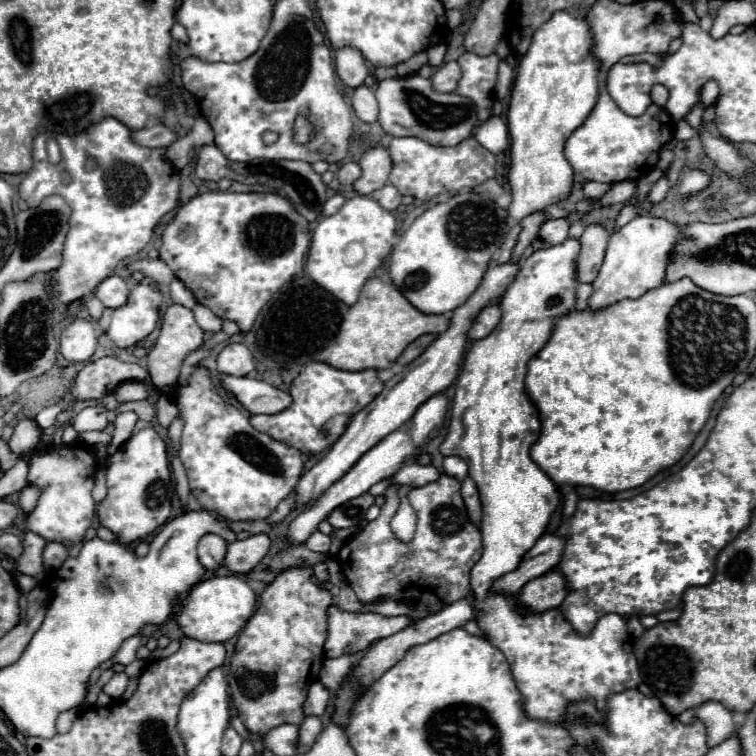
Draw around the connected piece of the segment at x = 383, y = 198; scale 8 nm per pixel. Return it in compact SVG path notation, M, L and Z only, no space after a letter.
M385 185L383 189L377 191L377 201L383 209L395 211L401 205L401 193L393 185Z

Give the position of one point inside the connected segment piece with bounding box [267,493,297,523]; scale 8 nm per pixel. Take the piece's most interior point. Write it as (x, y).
(288, 505)

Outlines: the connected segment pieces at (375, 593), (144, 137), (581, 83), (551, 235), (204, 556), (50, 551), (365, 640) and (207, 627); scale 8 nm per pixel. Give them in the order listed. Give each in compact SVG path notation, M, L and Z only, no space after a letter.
M441 475L437 481L427 483L423 487L415 487L407 493L407 499L417 515L417 531L415 537L409 543L399 541L393 531L391 531L391 519L399 509L399 495L397 495L399 487L389 487L385 497L385 505L381 507L381 513L375 521L371 521L363 531L359 531L355 537L351 537L349 541L343 543L341 551L337 553L337 563L343 571L345 583L355 591L357 599L363 605L373 605L379 601L403 601L415 609L425 609L429 611L429 615L441 611L443 607L447 607L449 603L455 603L459 599L467 599L473 597L471 591L471 569L473 565L479 561L481 557L481 531L479 525L475 525L465 509L465 503L461 499L461 483L451 477L451 475Z
M153 123L133 133L133 141L145 147L169 147L177 137L177 131L165 123Z
M557 11L545 25L535 31L531 47L517 67L517 77L507 111L507 127L511 135L511 167L507 175L511 187L511 205L507 211L511 217L511 229L497 253L497 263L507 263L511 259L513 247L521 233L521 223L527 215L543 211L549 205L565 201L571 195L571 189L575 185L575 171L565 159L563 147L567 137L587 119L597 103L597 71L599 67L591 53L591 35L585 19L577 19L567 11Z
M549 219L539 229L537 239L533 241L533 249L547 249L553 245L559 245L567 239L569 233L569 221L567 219Z
M209 533L205 535L201 541L199 541L199 547L197 547L197 557L199 557L199 563L209 569L209 571L215 571L223 565L223 559L225 559L225 553L227 553L227 545L221 537Z
M47 543L45 551L43 551L43 565L47 569L59 569L63 565L63 561L67 559L67 547L61 543Z
M331 605L327 609L327 640L324 644L324 656L326 658L337 658L342 655L353 655L359 651L365 651L369 645L375 641L395 635L397 631L405 629L411 623L409 617L399 615L399 617L383 617L379 613L345 613L337 605Z
M235 575L211 577L205 581L199 581L189 591L187 603L177 615L177 625L185 637L191 637L195 641L225 643L243 629L247 619L253 615L253 609L255 609L255 593L243 579Z

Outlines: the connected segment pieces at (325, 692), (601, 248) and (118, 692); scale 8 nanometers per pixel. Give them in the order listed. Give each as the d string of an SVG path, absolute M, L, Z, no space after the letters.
M315 681L309 687L309 697L305 701L305 715L317 715L317 717L325 715L329 709L329 701L331 701L329 689L323 683Z
M589 225L581 237L581 251L575 259L575 277L579 283L593 283L607 249L609 233L601 225Z
M115 673L109 683L103 687L103 693L109 695L111 699L119 699L125 693L125 687L129 683L129 677L125 673Z

